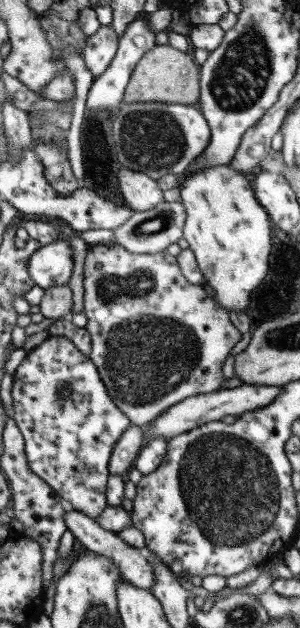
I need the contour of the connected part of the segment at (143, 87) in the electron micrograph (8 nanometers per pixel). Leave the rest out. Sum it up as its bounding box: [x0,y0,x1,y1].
[116,45,199,110]

